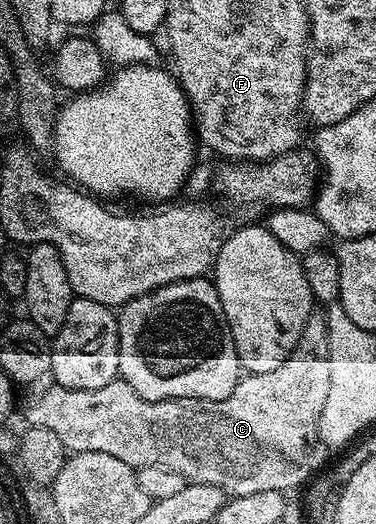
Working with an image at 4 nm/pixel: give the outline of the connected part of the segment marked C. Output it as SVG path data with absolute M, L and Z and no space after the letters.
M312 314L300 334L300 342L288 354L288 358L276 370L268 374L246 374L239 379L236 390L223 400L201 400L200 398L172 398L171 400L145 400L128 386L128 382L121 378L108 382L108 386L100 386L100 390L72 390L71 388L60 388L49 386L30 405L26 408L26 424L31 428L47 428L53 430L60 437L60 442L64 442L67 453L73 454L84 451L96 451L97 453L112 454L115 458L120 458L121 462L135 470L144 466L160 466L180 474L187 482L191 484L207 484L216 486L224 490L227 497L250 495L263 493L264 491L278 491L283 494L289 493L289 488L293 484L298 484L301 480L304 482L311 479L310 474L310 439L313 441L318 435L318 423L320 414L324 410L324 401L328 398L328 386L332 386L332 362L329 360L330 342L329 326L325 315Z

